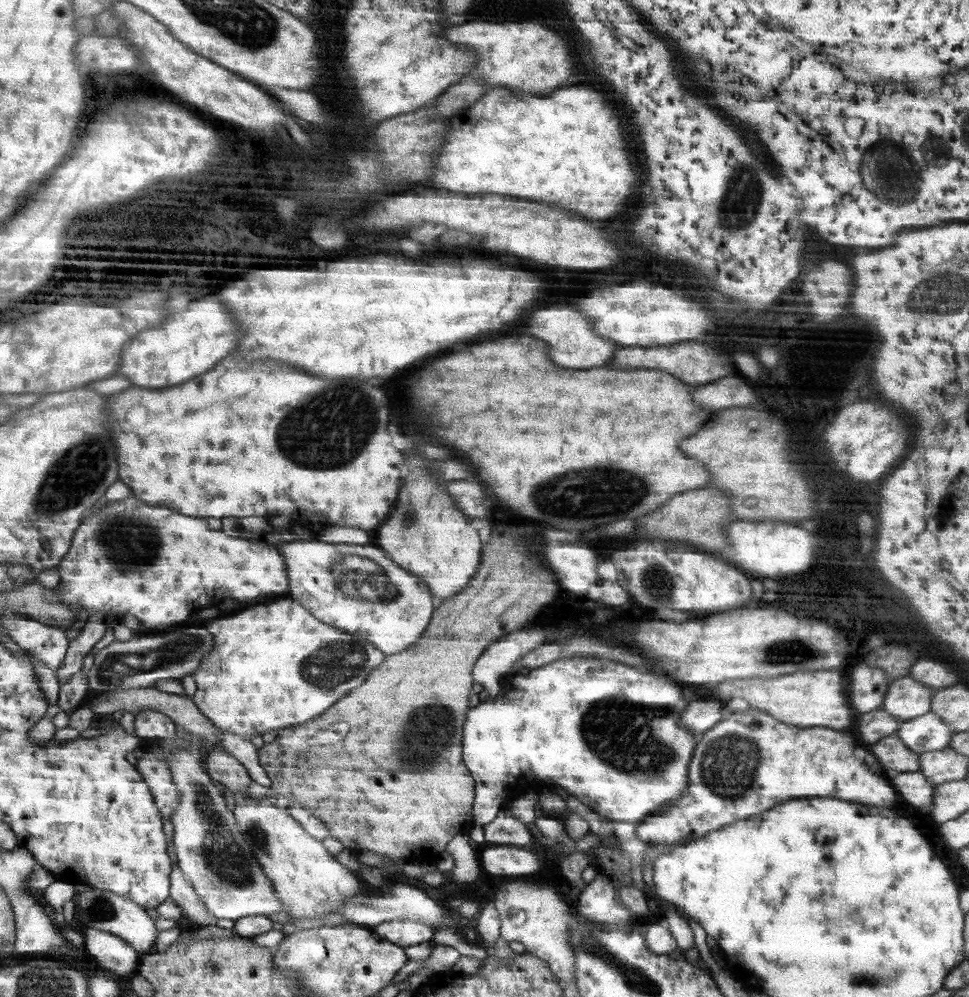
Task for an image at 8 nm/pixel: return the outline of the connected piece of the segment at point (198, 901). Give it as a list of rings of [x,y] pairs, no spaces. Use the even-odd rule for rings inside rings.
[[[178,863],[171,873],[171,880],[171,899],[181,907],[185,925],[195,928],[219,926],[219,919],[209,912],[203,898],[199,898],[199,894],[197,894],[191,881],[185,876],[182,868],[178,866]]]

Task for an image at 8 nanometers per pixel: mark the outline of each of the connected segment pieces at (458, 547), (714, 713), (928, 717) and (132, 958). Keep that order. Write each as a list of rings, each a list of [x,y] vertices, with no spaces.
[[[411,456],[411,474],[389,518],[377,529],[378,546],[401,567],[418,576],[429,586],[433,596],[447,600],[463,592],[481,566],[484,546],[479,532],[444,490],[449,481],[435,480],[427,470],[427,460]]]
[[[718,700],[691,702],[687,706],[687,710],[683,710],[683,716],[679,719],[679,724],[683,730],[694,735],[694,740],[698,741],[706,730],[723,720],[719,716],[723,706],[724,703]]]
[[[932,712],[899,723],[894,732],[901,745],[915,754],[947,748],[951,733],[950,728]]]
[[[95,928],[87,929],[85,940],[83,947],[99,968],[119,977],[138,974],[141,955],[126,940]]]

